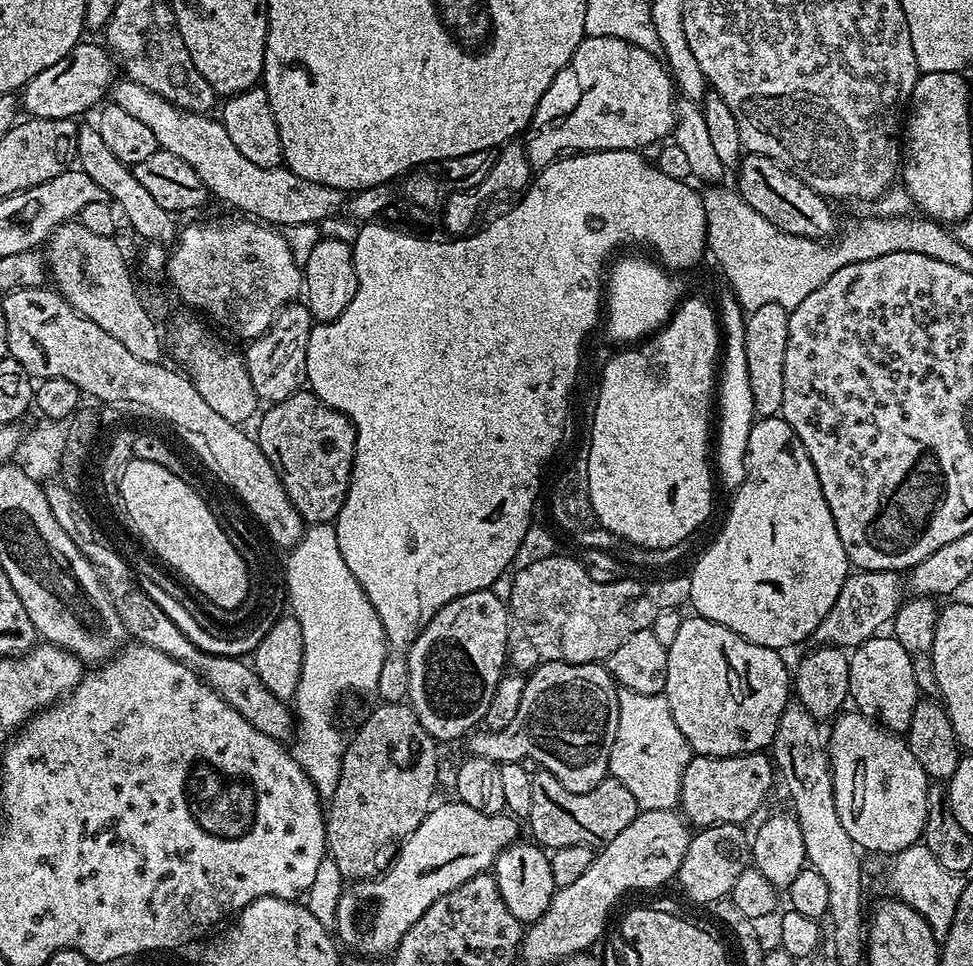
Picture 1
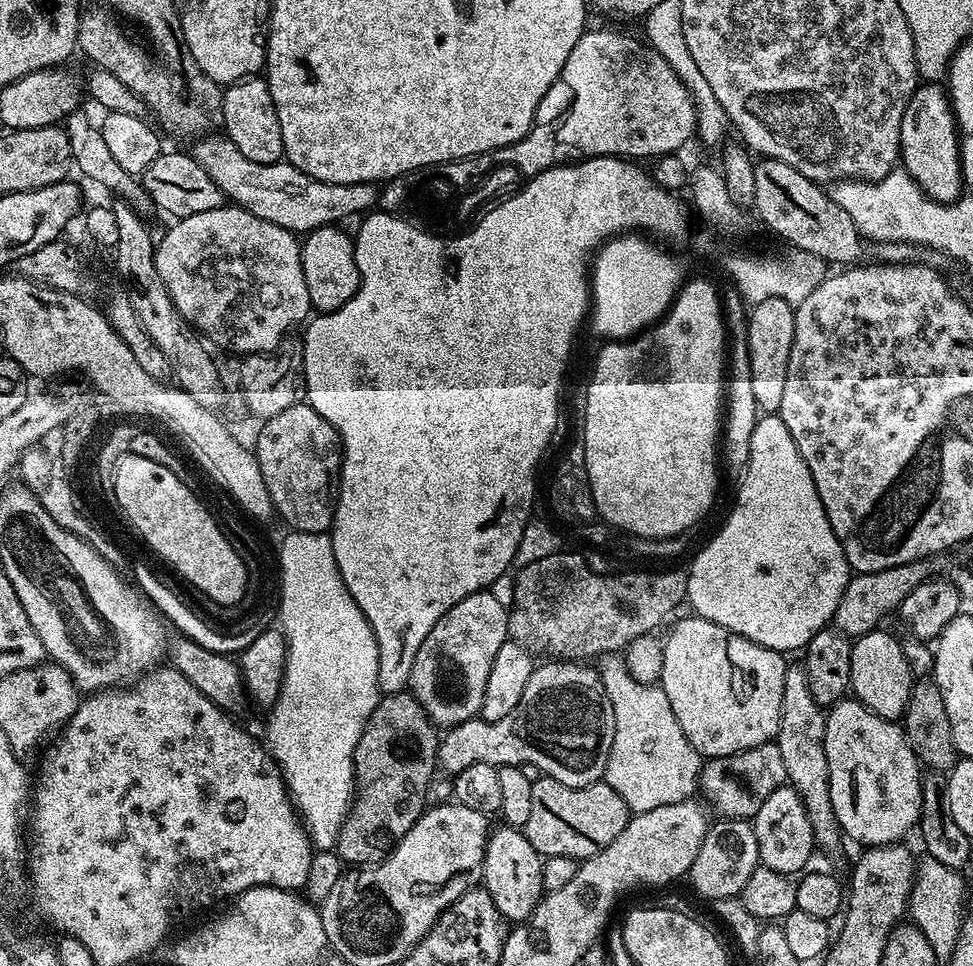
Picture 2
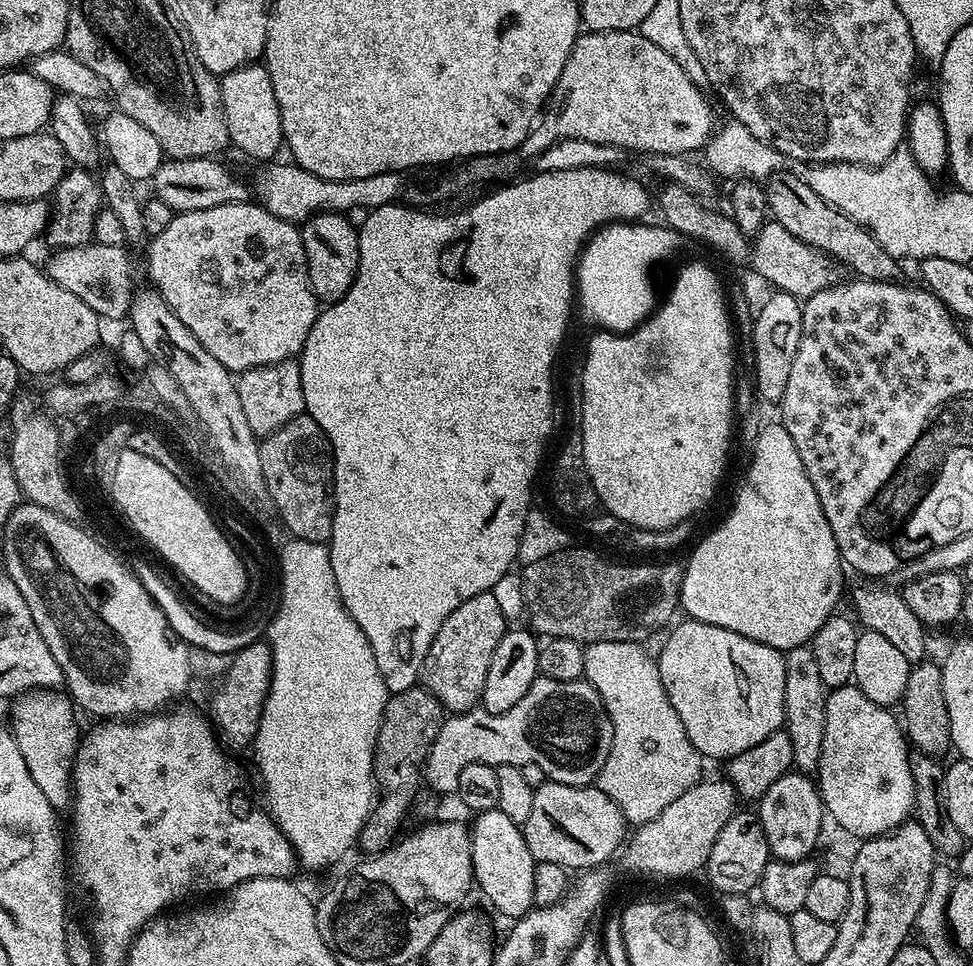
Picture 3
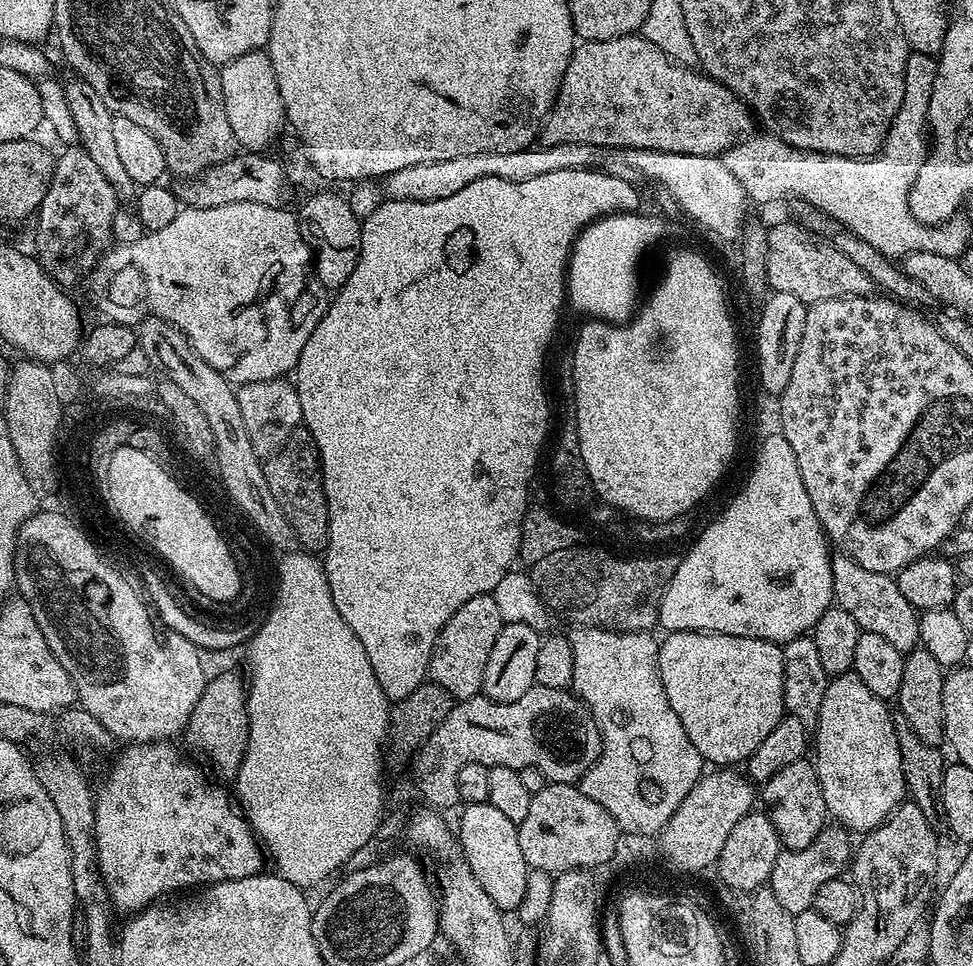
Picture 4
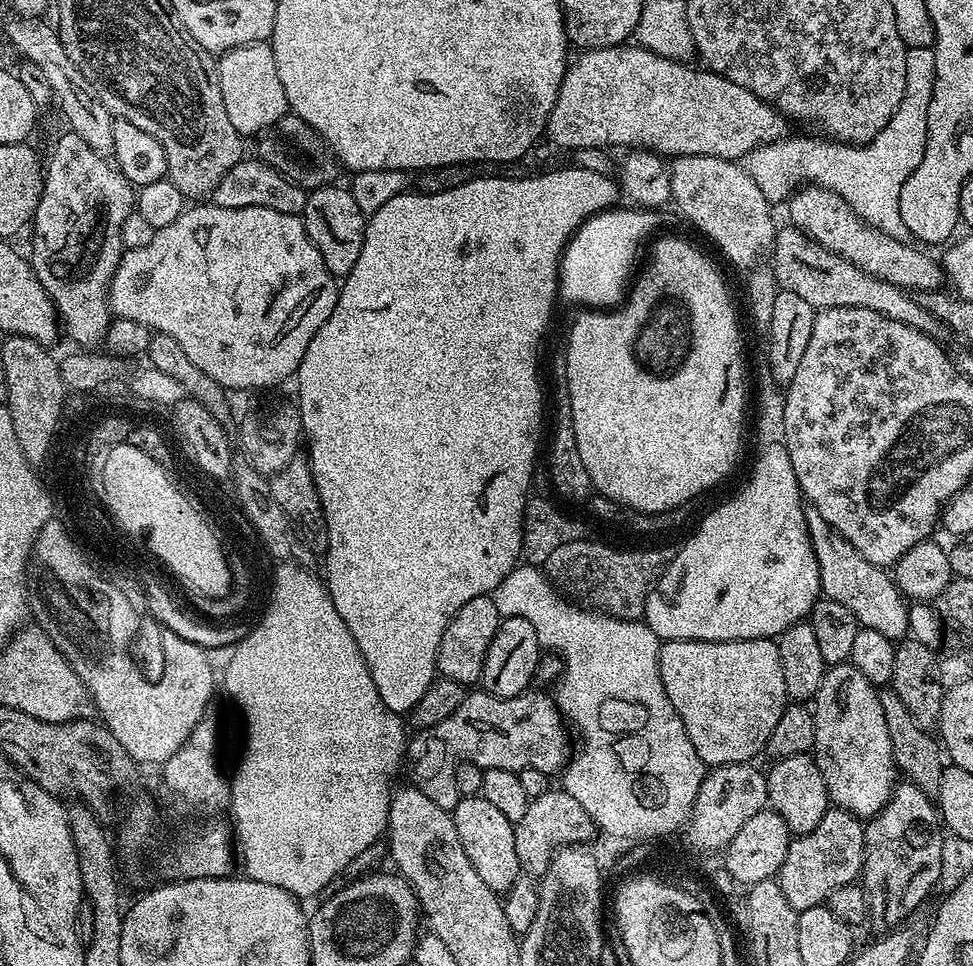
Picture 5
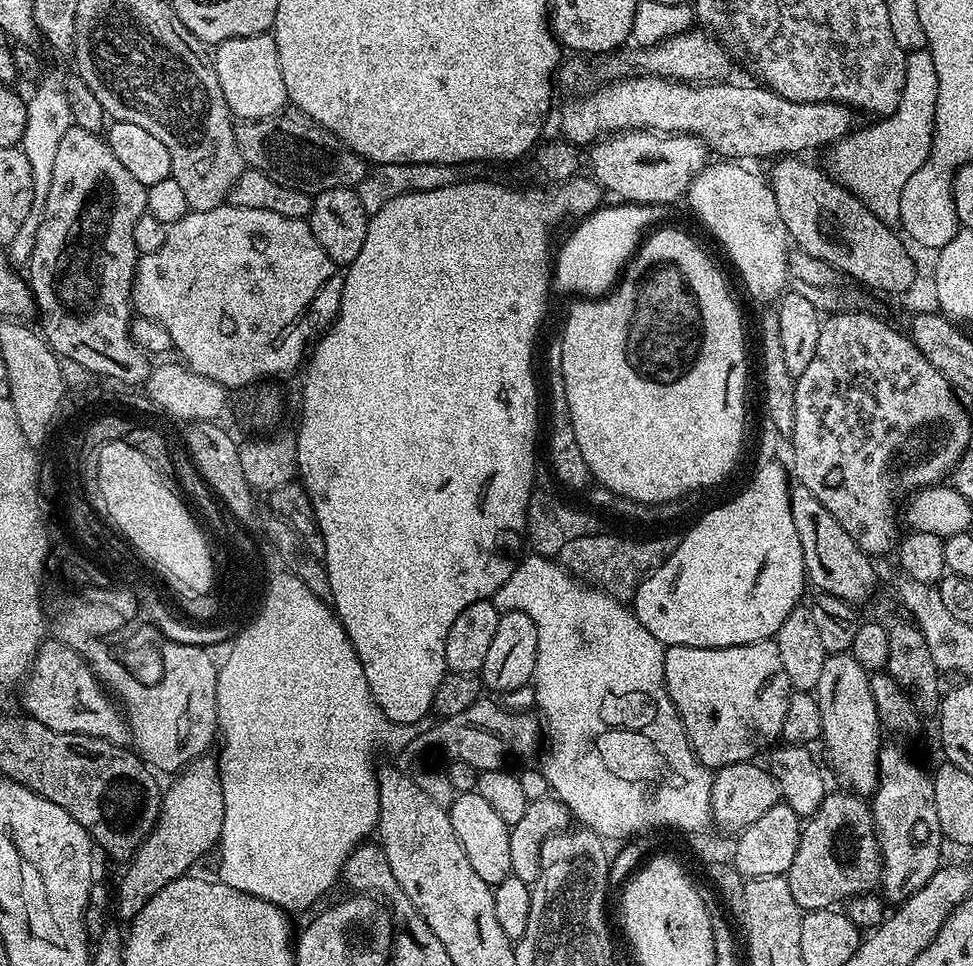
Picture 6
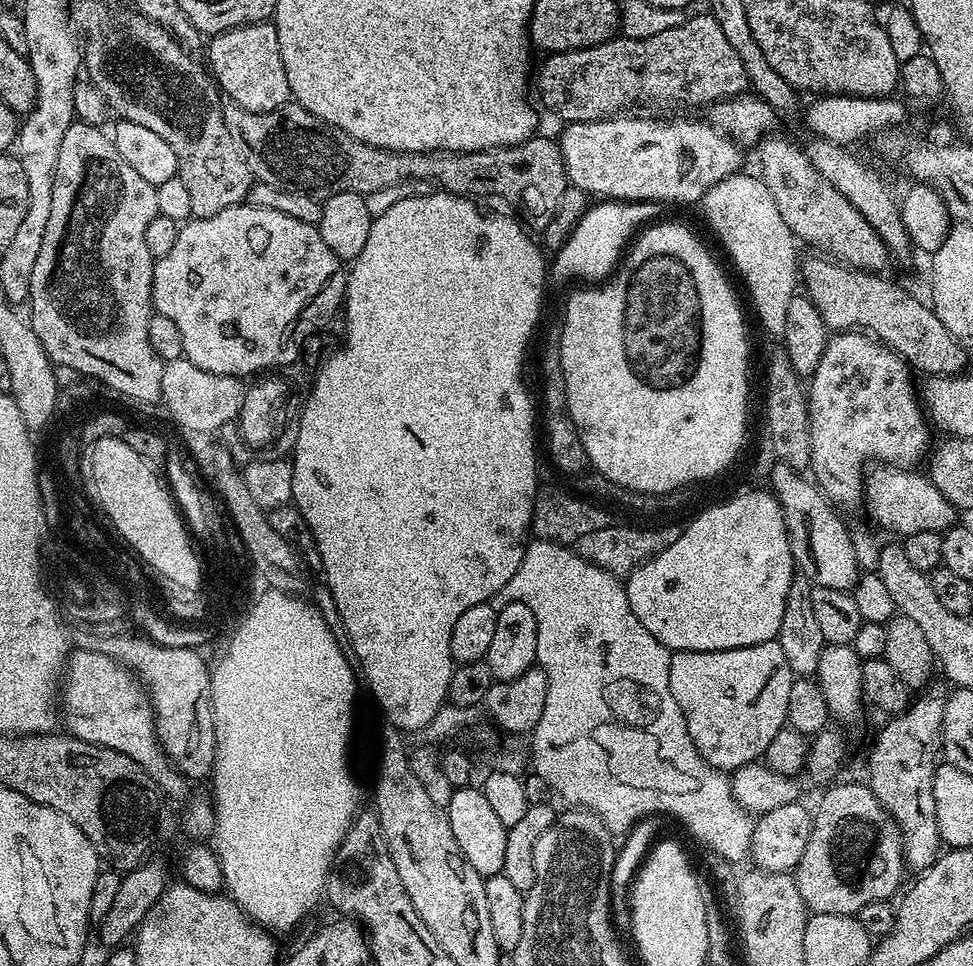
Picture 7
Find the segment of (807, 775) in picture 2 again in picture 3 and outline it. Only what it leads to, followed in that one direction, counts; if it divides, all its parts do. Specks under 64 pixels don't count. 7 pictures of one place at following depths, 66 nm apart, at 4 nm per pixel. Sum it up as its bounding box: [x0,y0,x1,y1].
[784,647,826,774]

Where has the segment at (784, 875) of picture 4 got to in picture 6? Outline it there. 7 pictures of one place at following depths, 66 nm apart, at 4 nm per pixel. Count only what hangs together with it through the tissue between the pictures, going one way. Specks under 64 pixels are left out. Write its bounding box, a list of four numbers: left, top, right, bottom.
[786,790,880,912]

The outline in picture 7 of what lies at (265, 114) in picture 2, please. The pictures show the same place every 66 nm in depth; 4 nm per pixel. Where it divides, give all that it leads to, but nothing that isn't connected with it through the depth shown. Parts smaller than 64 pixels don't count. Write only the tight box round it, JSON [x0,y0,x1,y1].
[206,23,290,112]

